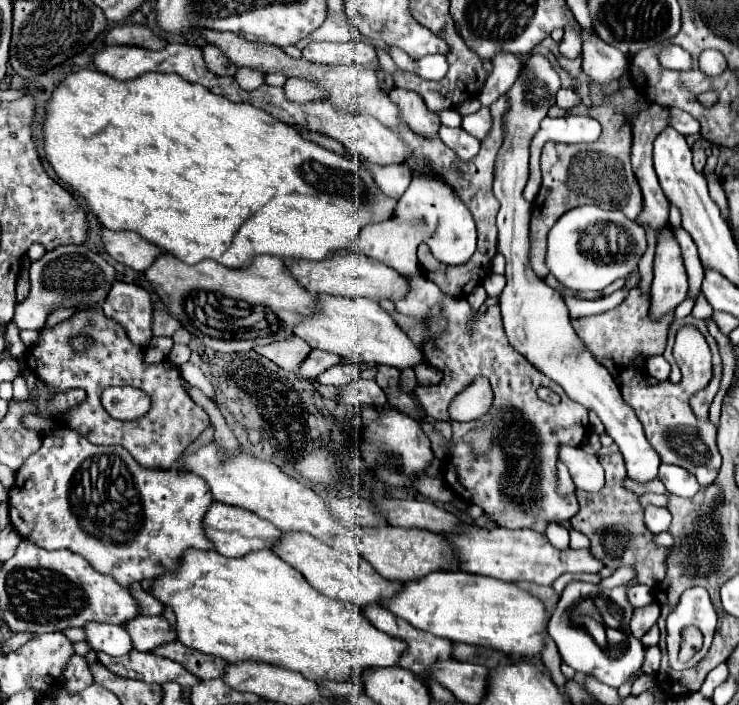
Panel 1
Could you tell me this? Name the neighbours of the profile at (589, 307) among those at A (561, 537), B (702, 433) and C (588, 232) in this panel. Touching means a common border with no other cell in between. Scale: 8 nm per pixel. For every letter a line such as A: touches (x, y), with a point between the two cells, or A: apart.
A: apart
B: touches (604, 311)
C: touches (560, 283)

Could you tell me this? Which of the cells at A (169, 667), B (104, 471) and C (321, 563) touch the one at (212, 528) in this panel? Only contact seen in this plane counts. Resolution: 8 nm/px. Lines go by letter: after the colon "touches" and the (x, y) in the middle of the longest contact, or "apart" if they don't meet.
A: apart
B: touches (203, 527)
C: touches (275, 540)

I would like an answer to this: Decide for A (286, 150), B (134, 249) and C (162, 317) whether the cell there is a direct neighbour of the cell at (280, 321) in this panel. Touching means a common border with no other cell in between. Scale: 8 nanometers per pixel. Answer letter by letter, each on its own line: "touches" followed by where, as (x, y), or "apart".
A: touches (218, 261)
B: touches (151, 262)
C: touches (173, 316)

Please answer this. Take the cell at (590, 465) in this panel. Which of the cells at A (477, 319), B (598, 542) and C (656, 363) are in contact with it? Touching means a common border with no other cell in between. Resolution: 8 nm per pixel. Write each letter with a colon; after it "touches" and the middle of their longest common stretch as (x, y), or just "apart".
A: touches (565, 445)
B: touches (604, 480)
C: apart

